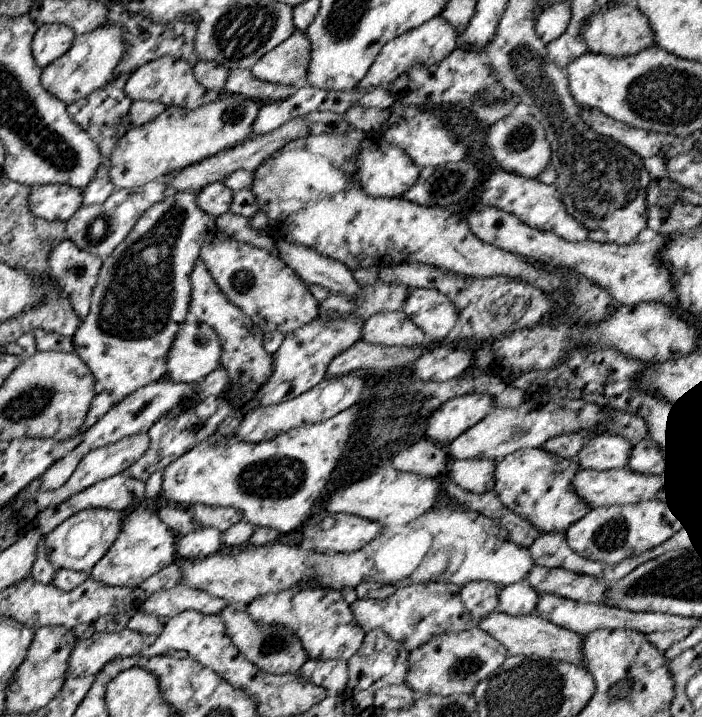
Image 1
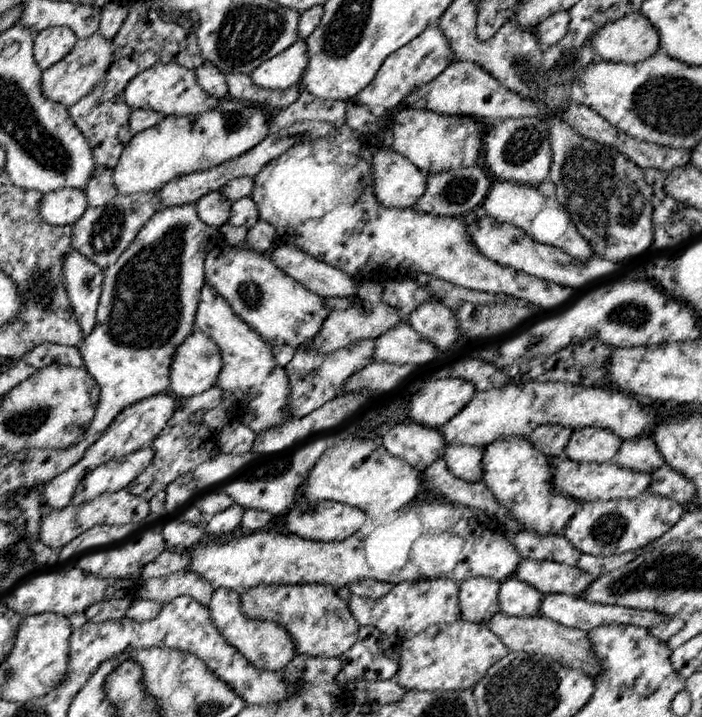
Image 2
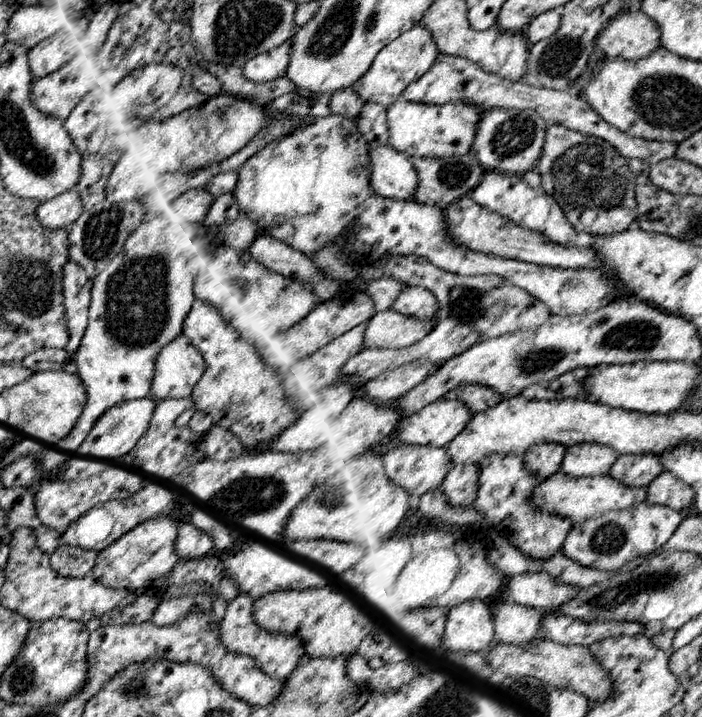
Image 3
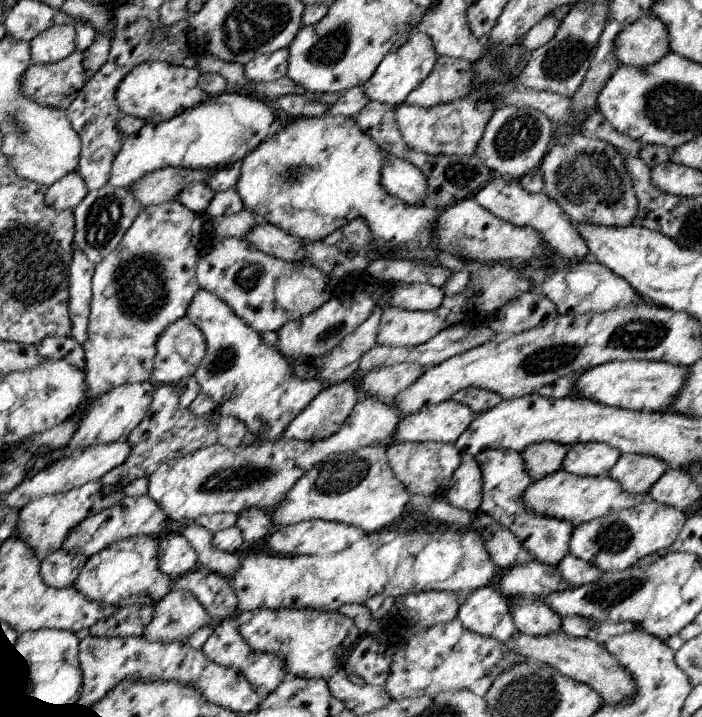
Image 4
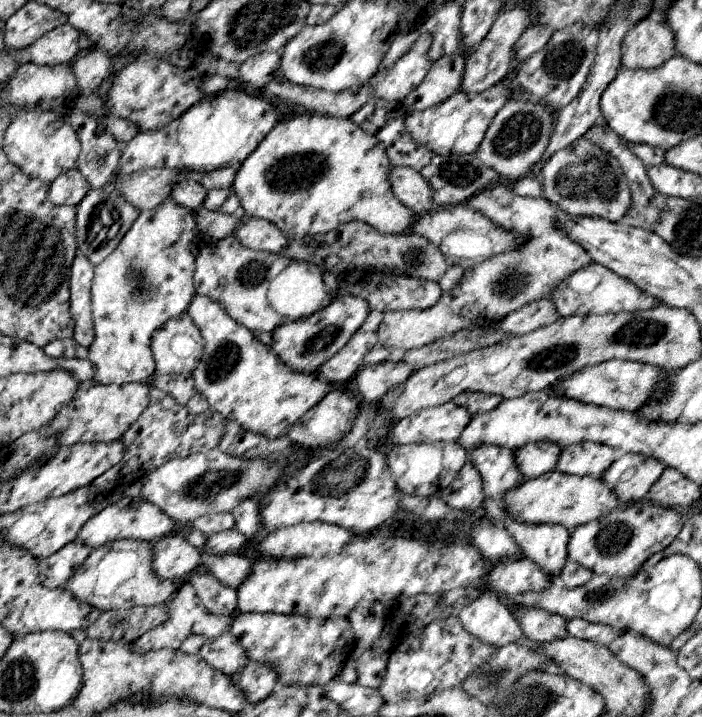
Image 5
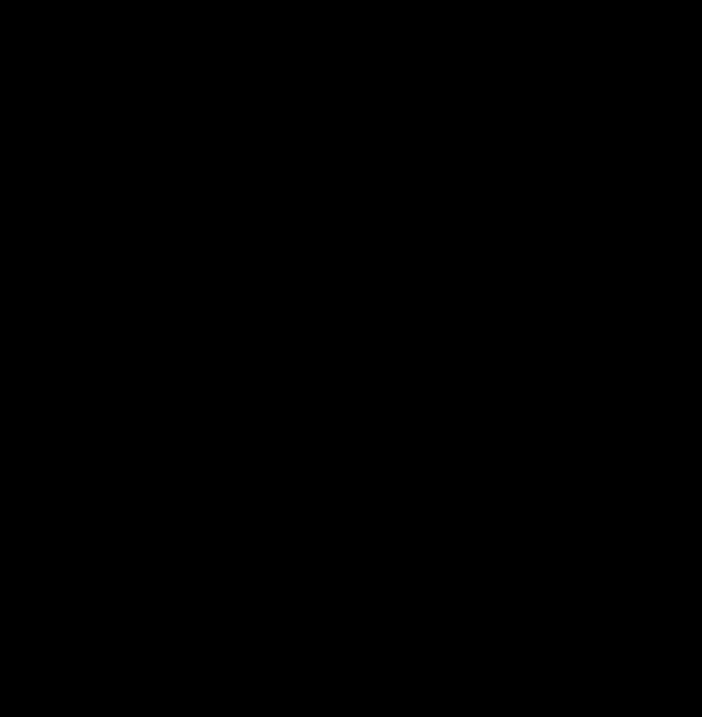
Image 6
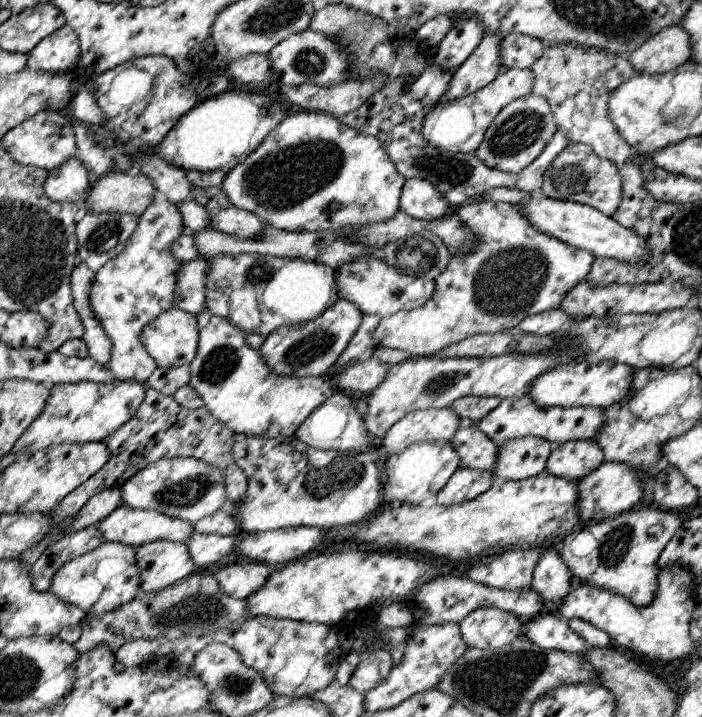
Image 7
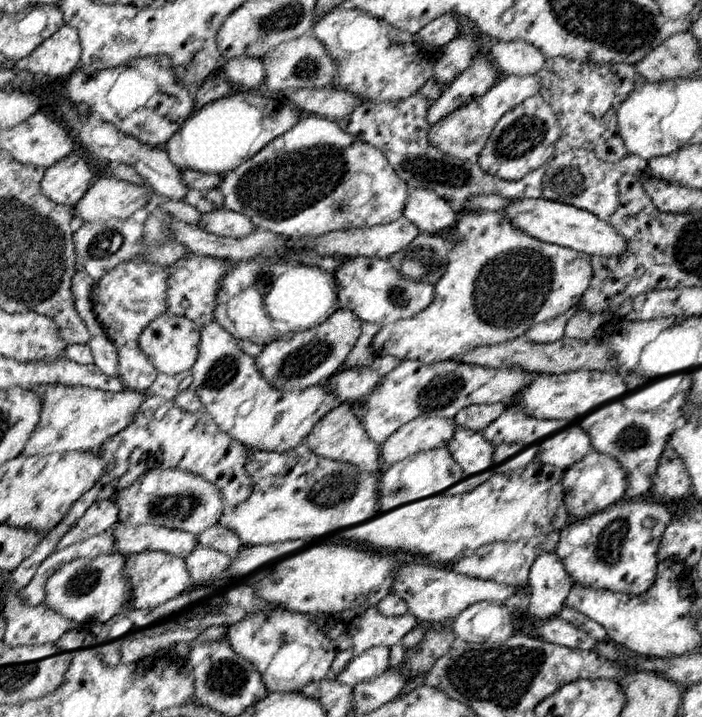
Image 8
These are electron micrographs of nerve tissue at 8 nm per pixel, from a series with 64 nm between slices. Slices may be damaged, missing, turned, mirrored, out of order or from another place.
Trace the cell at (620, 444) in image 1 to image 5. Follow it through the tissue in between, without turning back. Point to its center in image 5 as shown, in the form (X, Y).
(586, 460)

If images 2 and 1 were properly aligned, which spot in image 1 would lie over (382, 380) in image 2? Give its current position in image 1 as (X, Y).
(372, 361)

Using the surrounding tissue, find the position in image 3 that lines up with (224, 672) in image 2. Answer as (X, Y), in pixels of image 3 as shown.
(237, 676)

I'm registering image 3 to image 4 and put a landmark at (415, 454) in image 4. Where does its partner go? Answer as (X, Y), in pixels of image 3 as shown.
(408, 459)

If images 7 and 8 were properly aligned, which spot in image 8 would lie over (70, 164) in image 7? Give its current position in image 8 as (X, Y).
(71, 166)

